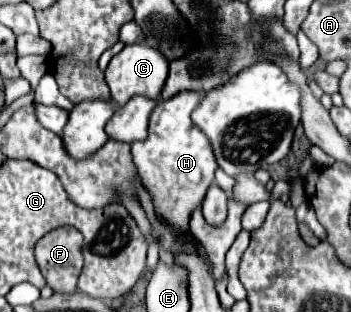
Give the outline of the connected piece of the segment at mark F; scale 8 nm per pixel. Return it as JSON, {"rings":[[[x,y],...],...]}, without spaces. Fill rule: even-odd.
{"rings":[[[61,227],[55,229],[51,233],[47,233],[35,247],[35,257],[37,263],[41,267],[41,273],[47,281],[47,285],[51,285],[53,293],[63,293],[63,295],[71,295],[77,291],[77,277],[81,273],[81,235],[75,227]]]}

